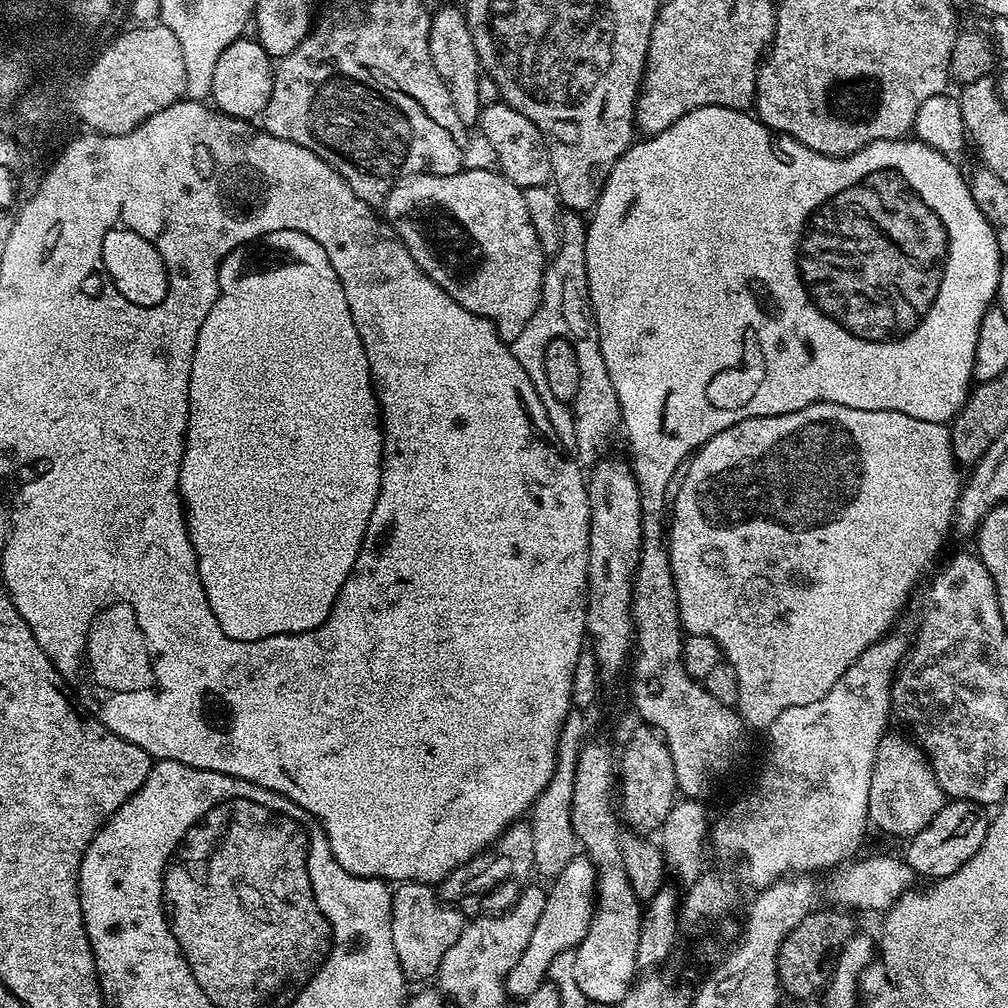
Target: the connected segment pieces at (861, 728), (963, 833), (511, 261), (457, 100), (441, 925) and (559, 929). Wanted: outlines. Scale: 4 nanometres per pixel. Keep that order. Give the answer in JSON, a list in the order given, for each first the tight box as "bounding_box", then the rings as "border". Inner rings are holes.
[{"bounding_box":[710,638,906,889],"border":[[[881,638],[868,647],[858,659],[852,663],[834,682],[834,686],[818,702],[806,702],[806,706],[790,706],[790,710],[782,710],[778,718],[766,730],[768,736],[768,753],[764,756],[764,765],[760,768],[760,777],[756,780],[756,785],[749,790],[745,796],[740,796],[720,817],[715,817],[710,828],[710,844],[716,847],[716,852],[724,860],[741,860],[744,863],[744,876],[753,884],[753,889],[768,888],[775,880],[783,880],[793,874],[816,874],[819,868],[835,869],[843,865],[849,858],[855,857],[860,851],[860,843],[864,840],[864,835],[870,831],[870,821],[868,817],[868,803],[870,802],[870,778],[871,771],[874,770],[875,755],[878,753],[878,746],[885,733],[889,731],[888,716],[893,715],[892,711],[892,682],[896,679],[897,671],[906,655],[906,644],[900,640],[888,640]]]},{"bounding_box":[902,799,989,882],"border":[[[949,799],[935,814],[933,821],[916,836],[907,841],[908,849],[902,852],[903,859],[913,869],[917,877],[929,876],[929,881],[935,882],[962,870],[974,854],[986,842],[989,817],[984,817],[985,809],[968,800]]]},{"bounding_box":[382,168,546,342],"border":[[[464,168],[449,176],[435,176],[429,172],[423,172],[417,176],[406,178],[392,187],[390,194],[384,199],[382,216],[392,228],[392,231],[396,233],[396,239],[404,243],[404,249],[412,255],[413,265],[420,268],[424,275],[431,278],[442,290],[446,290],[450,294],[450,298],[454,298],[454,302],[458,302],[466,310],[470,310],[474,314],[489,320],[496,328],[496,333],[505,342],[515,340],[518,338],[518,334],[522,334],[522,330],[526,330],[526,322],[530,322],[530,318],[540,308],[540,295],[544,285],[544,270],[546,267],[546,253],[539,244],[538,235],[535,234],[534,225],[530,220],[530,213],[526,208],[526,201],[522,190],[517,184],[512,184],[496,170],[470,170],[469,168]]]},{"bounding_box":[430,4,482,128],"border":[[[448,4],[431,13],[432,25],[430,26],[430,56],[434,68],[441,75],[446,90],[449,91],[450,102],[457,111],[458,118],[466,128],[473,127],[480,116],[480,103],[478,102],[478,82],[482,75],[480,59],[474,47],[473,36],[470,34],[468,19],[459,7]]]},{"bounding_box":[392,882,465,981],"border":[[[400,882],[392,888],[394,954],[398,954],[405,981],[431,981],[438,966],[442,966],[442,958],[446,958],[446,950],[458,942],[465,926],[465,915],[457,907],[444,903],[433,885]]]},{"bounding_box":[504,854,596,1001],"border":[[[576,854],[547,889],[546,907],[542,910],[542,918],[538,918],[538,926],[534,926],[534,934],[530,934],[530,942],[526,942],[526,950],[522,950],[522,958],[510,970],[504,980],[504,991],[509,997],[516,996],[522,1001],[534,990],[545,983],[551,970],[554,958],[563,952],[576,949],[586,938],[596,911],[596,868],[587,855]]]}]

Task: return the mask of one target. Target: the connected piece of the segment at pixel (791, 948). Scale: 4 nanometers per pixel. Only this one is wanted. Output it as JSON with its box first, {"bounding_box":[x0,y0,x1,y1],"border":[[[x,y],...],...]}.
{"bounding_box":[776,907,854,1000],"border":[[[829,907],[829,912],[814,910],[782,942],[776,955],[776,973],[780,979],[781,989],[798,999],[804,1000],[821,991],[826,984],[826,969],[830,964],[828,951],[832,954],[839,953],[844,943],[854,935],[852,928],[853,913],[848,910],[841,910],[839,907]]]}

